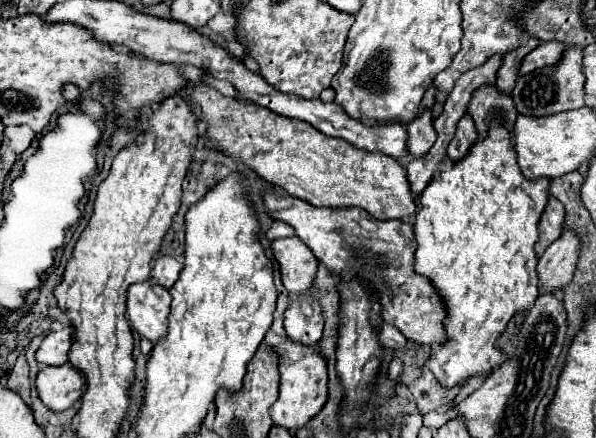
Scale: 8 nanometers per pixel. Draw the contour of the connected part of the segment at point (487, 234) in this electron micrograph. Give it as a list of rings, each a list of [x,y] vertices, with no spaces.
[[[495,124],[487,140],[479,140],[467,158],[453,164],[451,170],[435,174],[431,184],[423,190],[421,208],[417,210],[417,222],[413,226],[417,240],[415,272],[433,284],[447,312],[443,320],[447,340],[431,348],[427,362],[443,388],[459,386],[473,376],[491,374],[505,360],[505,354],[497,350],[495,340],[507,330],[511,320],[515,320],[515,330],[519,332],[527,310],[537,300],[537,256],[533,246],[539,238],[537,222],[549,198],[547,182],[549,178],[525,180],[517,166],[511,134]]]

